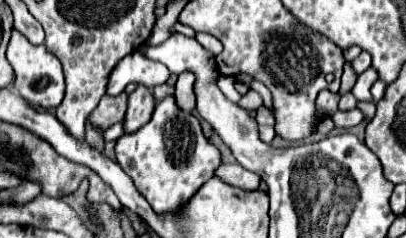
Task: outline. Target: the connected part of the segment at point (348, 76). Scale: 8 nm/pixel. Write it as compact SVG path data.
M346 61L346 65L344 65L344 73L342 73L342 87L340 87L340 95L348 93L348 91L354 87L356 79L358 79L356 71L354 71L354 69L352 69L352 65Z

